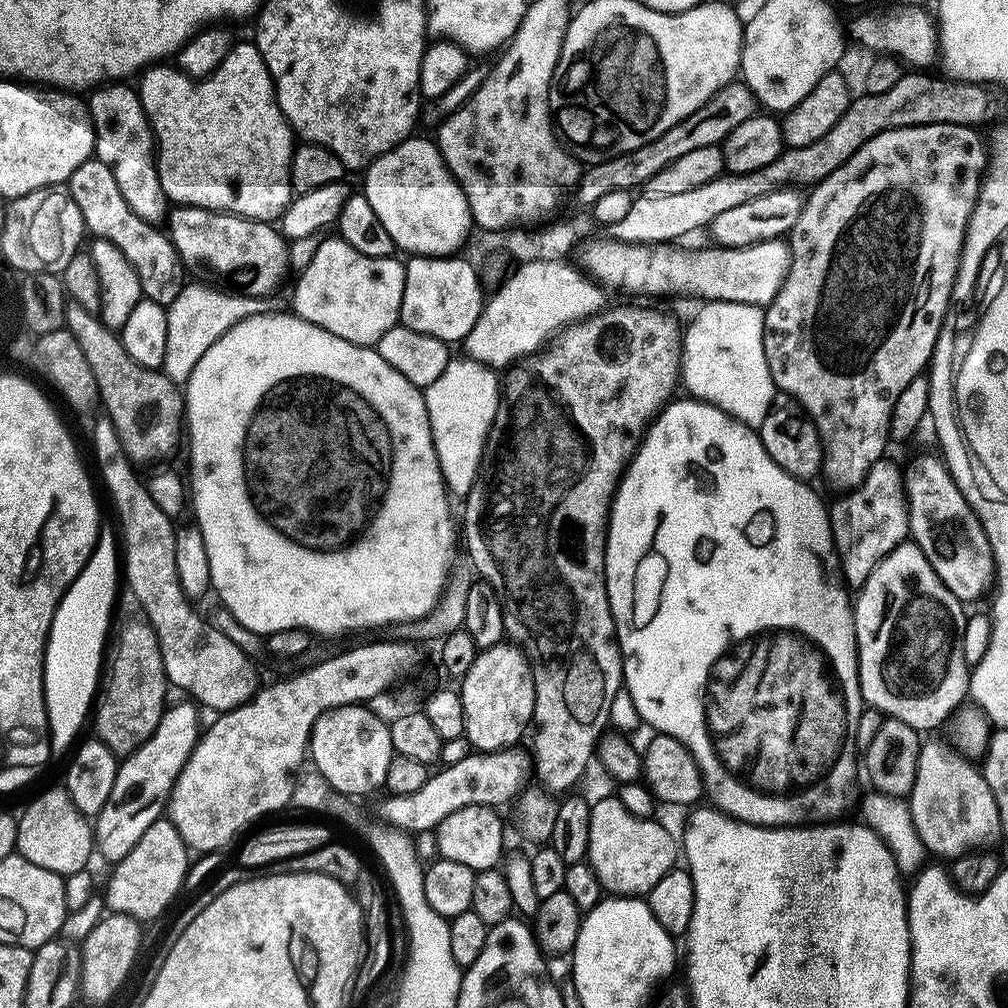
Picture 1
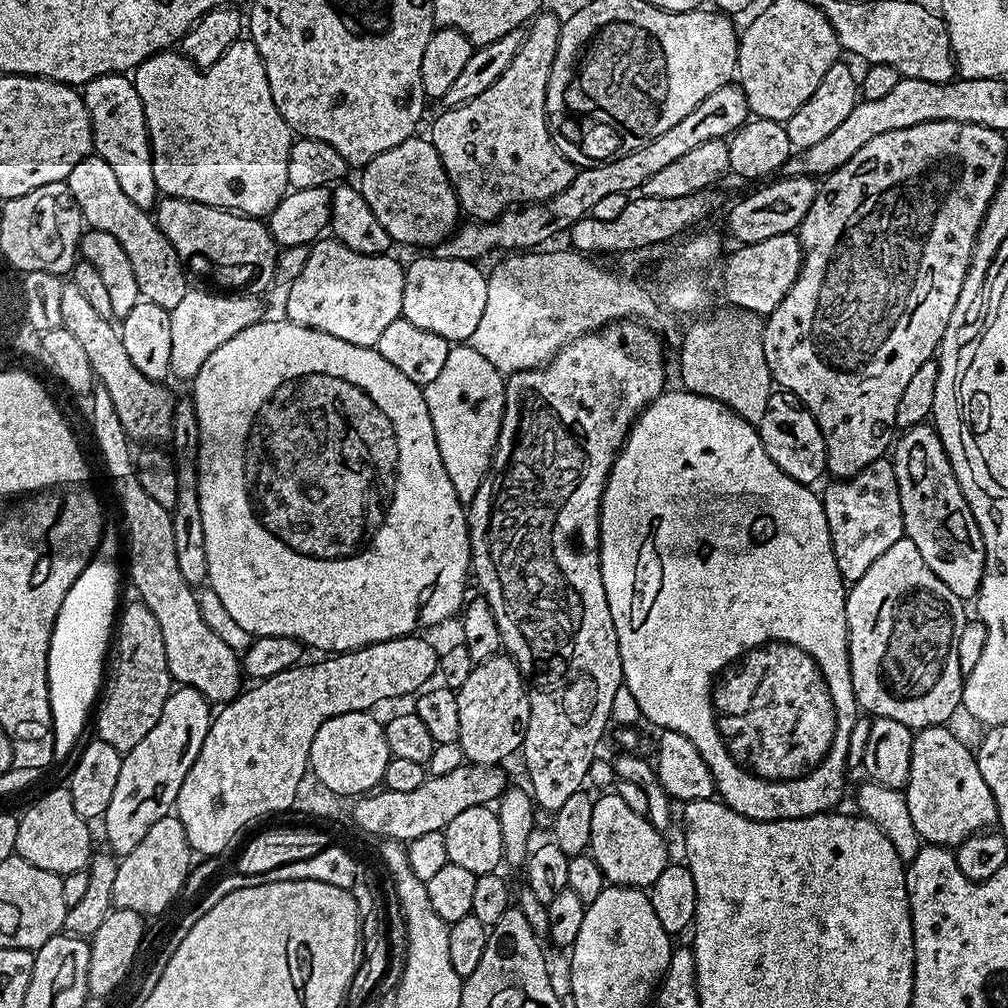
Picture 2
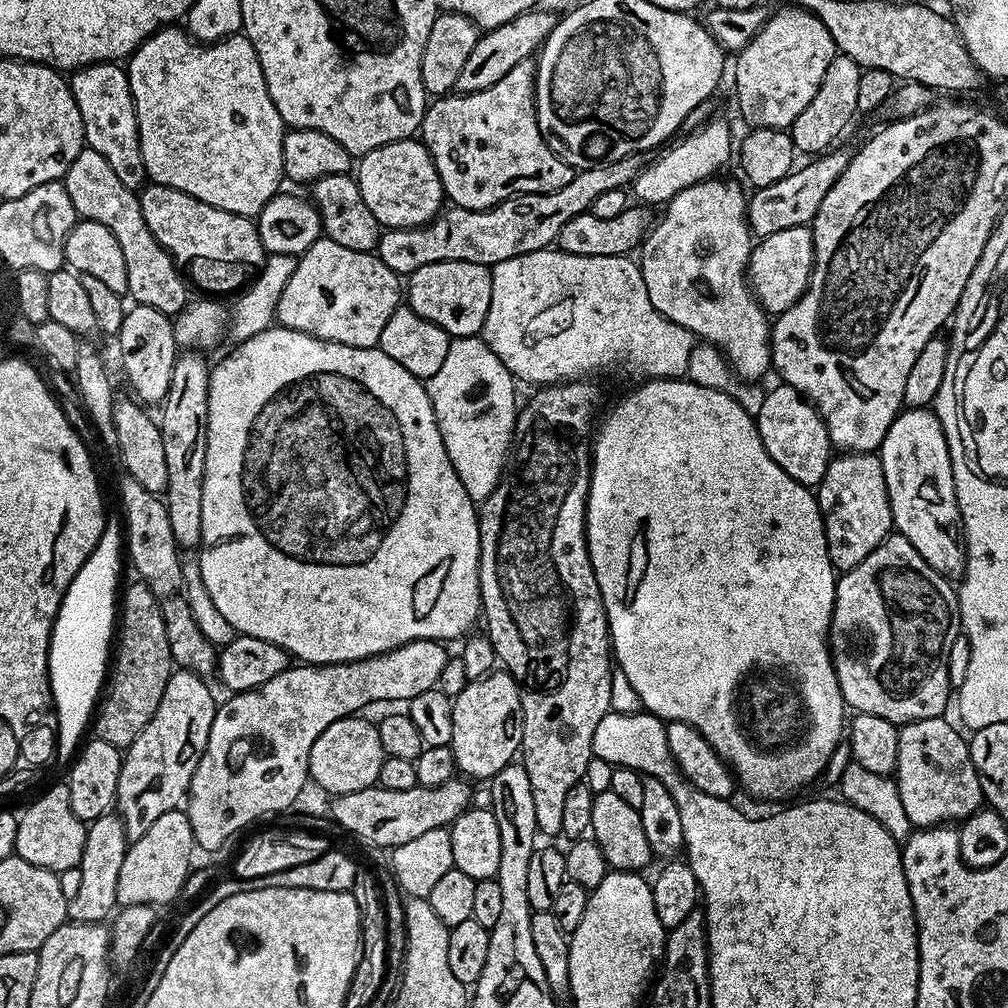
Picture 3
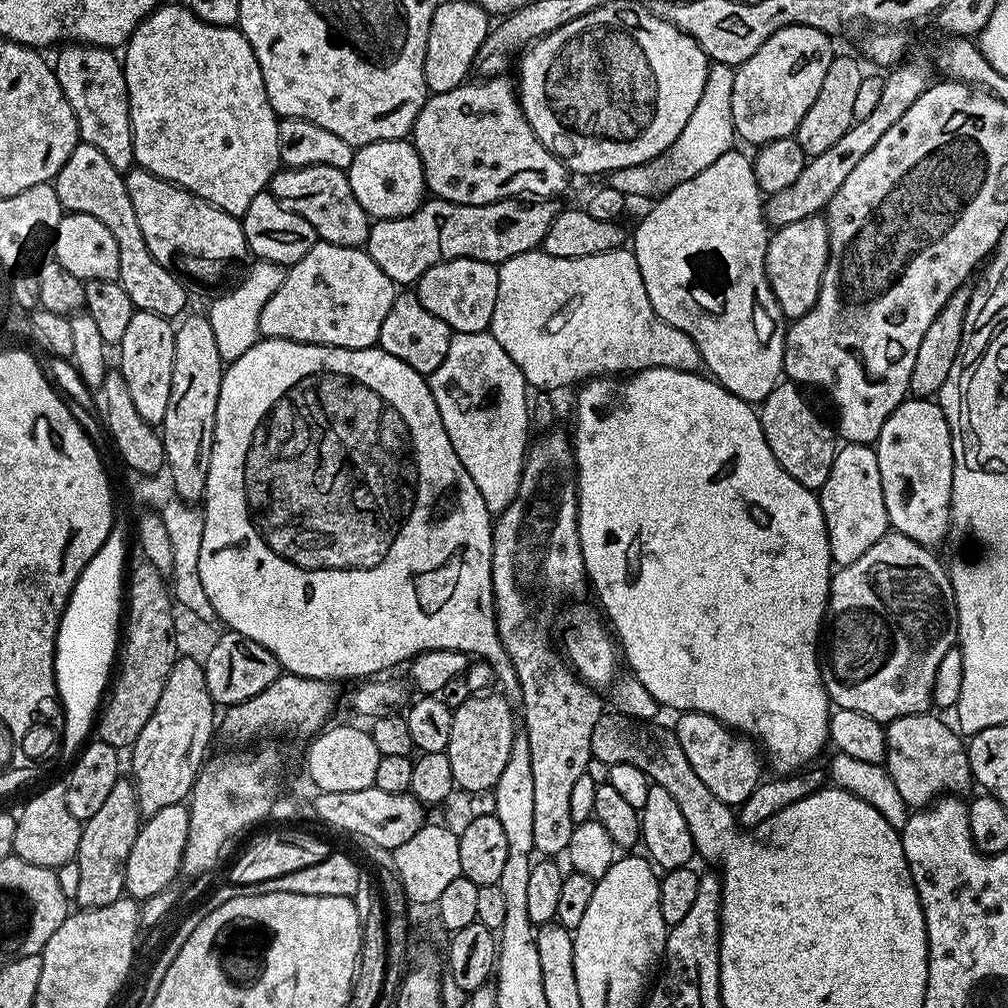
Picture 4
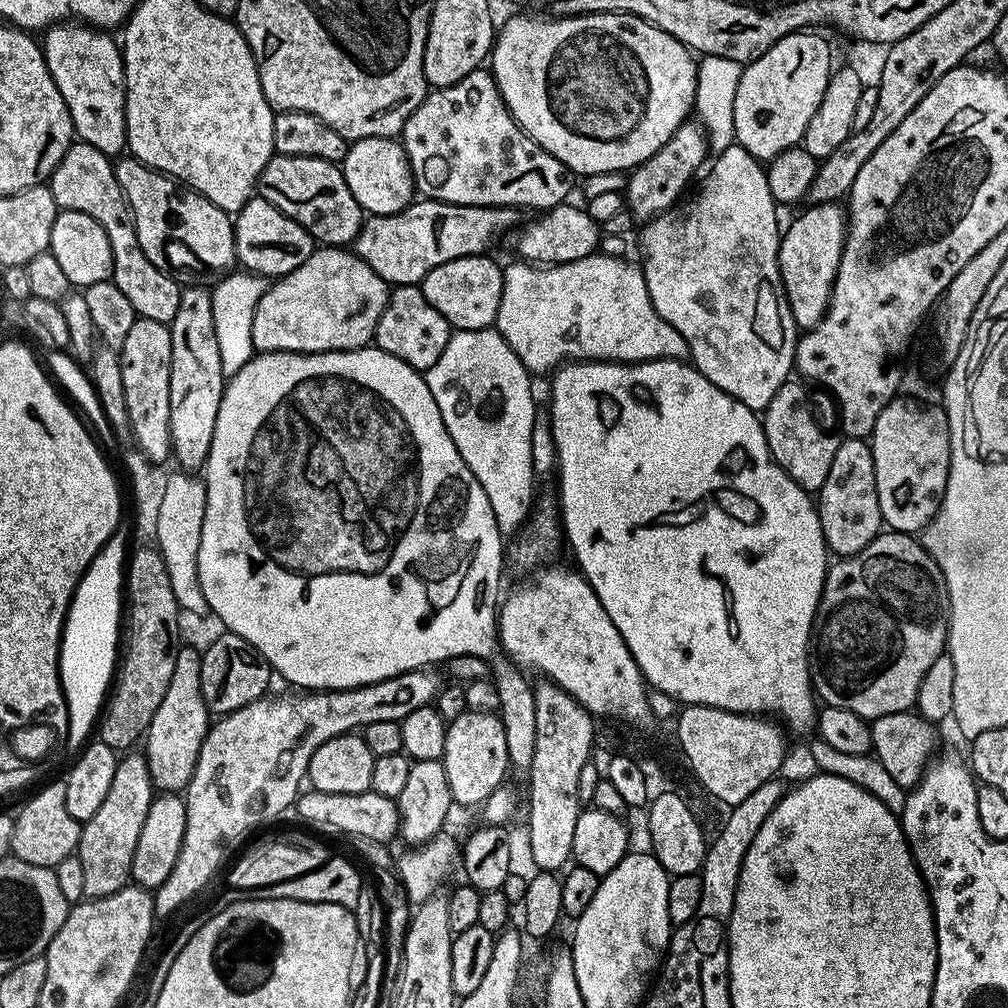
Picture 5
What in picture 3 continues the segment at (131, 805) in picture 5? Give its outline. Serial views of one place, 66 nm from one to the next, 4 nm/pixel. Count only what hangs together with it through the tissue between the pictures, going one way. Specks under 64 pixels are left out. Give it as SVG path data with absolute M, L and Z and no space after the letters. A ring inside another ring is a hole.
M116 814L100 816L87 825L87 830L86 846L80 859L82 883L78 894L68 901L68 920L78 924L99 924L117 911L118 870L122 870L122 858L126 858L130 841L124 824Z

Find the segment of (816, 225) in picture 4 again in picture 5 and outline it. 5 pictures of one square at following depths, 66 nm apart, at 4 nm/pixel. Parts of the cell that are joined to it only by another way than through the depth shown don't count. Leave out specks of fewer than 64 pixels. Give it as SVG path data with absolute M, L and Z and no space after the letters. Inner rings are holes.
M836 202L808 206L789 228L787 225L783 229L778 266L797 329L807 330L818 326L818 322L826 314L842 258L845 231L846 212Z

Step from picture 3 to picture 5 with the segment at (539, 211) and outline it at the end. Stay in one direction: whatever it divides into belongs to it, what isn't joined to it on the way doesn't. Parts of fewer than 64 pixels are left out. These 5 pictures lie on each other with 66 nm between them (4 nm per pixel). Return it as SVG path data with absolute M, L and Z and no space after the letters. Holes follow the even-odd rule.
M420 198L398 214L369 215L356 235L354 251L389 286L419 285L430 270L446 262L454 262L463 256L485 255L499 236L506 235L512 227L515 229L521 223L519 215L521 213L512 206L462 206Z

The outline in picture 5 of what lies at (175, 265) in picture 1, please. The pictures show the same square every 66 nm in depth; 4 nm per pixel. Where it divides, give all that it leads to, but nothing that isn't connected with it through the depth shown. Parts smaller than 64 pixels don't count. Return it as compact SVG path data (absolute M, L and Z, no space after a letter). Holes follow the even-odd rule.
M73 142L52 172L50 187L57 209L90 214L90 218L94 218L94 222L106 230L112 255L111 280L116 283L118 290L122 290L122 294L126 294L137 317L171 325L174 314L178 314L181 285L176 285L172 277L175 275L158 270L158 266L154 266L154 262L142 254L142 246L138 246L138 234L132 221L132 211L128 209L122 186L118 186L116 170L109 156L102 154L102 150L94 150L94 146L89 144Z

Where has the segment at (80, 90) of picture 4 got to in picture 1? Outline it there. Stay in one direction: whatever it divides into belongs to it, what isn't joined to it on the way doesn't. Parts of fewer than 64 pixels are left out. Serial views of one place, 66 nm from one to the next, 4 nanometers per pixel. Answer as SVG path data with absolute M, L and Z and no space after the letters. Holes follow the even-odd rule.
M109 82L87 97L88 115L91 116L96 131L94 156L112 168L114 182L118 182L122 198L130 202L130 210L134 210L138 218L159 225L160 219L169 215L170 201L160 185L154 133L148 123L148 115L144 113L140 93L135 87L127 88L128 86L124 82Z

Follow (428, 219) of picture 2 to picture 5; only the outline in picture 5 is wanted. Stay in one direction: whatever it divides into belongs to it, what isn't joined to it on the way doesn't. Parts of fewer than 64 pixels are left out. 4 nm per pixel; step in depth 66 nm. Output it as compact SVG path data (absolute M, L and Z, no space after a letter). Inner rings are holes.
M383 136L351 141L342 167L346 186L350 186L350 194L358 198L360 207L365 213L389 216L398 214L413 203L416 183L412 181L412 167L403 143L399 139Z

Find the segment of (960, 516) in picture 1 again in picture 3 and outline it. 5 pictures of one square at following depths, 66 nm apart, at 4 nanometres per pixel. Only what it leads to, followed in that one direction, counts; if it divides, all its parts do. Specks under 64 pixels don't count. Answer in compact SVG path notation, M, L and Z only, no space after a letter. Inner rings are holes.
M931 407L904 408L900 415L894 418L890 430L886 430L886 438L880 443L878 455L882 470L886 474L886 490L890 498L895 531L908 539L910 546L914 546L914 550L918 550L918 554L926 558L926 562L935 572L949 578L963 577L966 548L962 543L956 479L952 473L952 459L946 434L935 411Z

